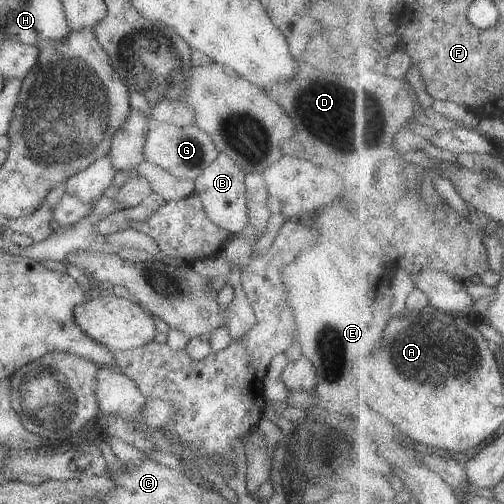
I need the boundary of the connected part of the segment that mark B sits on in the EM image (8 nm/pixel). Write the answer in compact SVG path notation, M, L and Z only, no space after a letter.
M218 153L215 160L195 178L194 193L199 196L207 218L215 226L238 233L247 226L248 214L245 200L244 172L225 154Z

